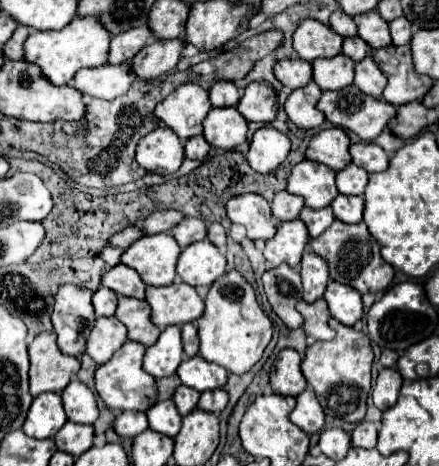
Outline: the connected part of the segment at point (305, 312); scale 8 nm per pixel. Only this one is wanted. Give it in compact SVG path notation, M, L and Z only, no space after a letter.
M322 298L312 302L312 304L300 300L296 304L296 310L304 316L302 330L306 332L306 336L312 336L316 340L332 340L336 336L336 332L328 328L330 312L328 312L328 306L326 306L326 302Z

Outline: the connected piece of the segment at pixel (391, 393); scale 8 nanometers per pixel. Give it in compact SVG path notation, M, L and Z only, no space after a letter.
M384 368L380 370L378 374L378 380L376 380L376 386L372 390L372 400L374 400L374 406L378 410L388 410L396 404L398 400L398 394L400 394L400 388L402 388L402 376L398 374L396 368Z

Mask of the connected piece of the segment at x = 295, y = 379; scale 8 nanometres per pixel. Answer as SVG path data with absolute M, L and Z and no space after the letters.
M292 348L280 350L270 372L270 386L274 394L298 396L306 388L306 378L300 372L300 354Z

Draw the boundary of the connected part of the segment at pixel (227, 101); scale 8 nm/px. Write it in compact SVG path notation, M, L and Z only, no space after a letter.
M218 80L210 88L212 106L236 106L240 100L240 92L230 80Z

